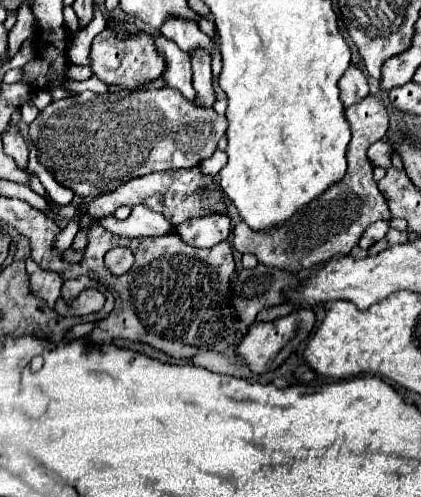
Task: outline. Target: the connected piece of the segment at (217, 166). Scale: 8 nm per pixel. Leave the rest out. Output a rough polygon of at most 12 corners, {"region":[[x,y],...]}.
{"region":[[217,149],[201,163],[203,174],[216,176],[227,164],[227,154]]}

